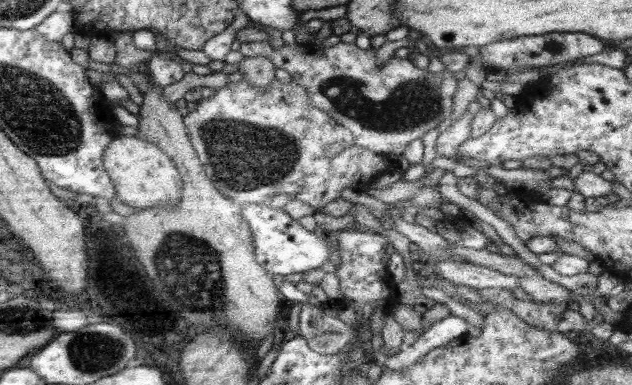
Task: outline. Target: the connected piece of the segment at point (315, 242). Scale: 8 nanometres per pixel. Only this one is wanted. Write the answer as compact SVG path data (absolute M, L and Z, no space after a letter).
M269 203L241 204L242 217L247 221L255 245L255 256L258 263L272 275L295 274L307 272L323 266L327 260L334 260L335 248L329 239L329 234L321 231L310 232L299 220L291 219L282 209L268 207Z

